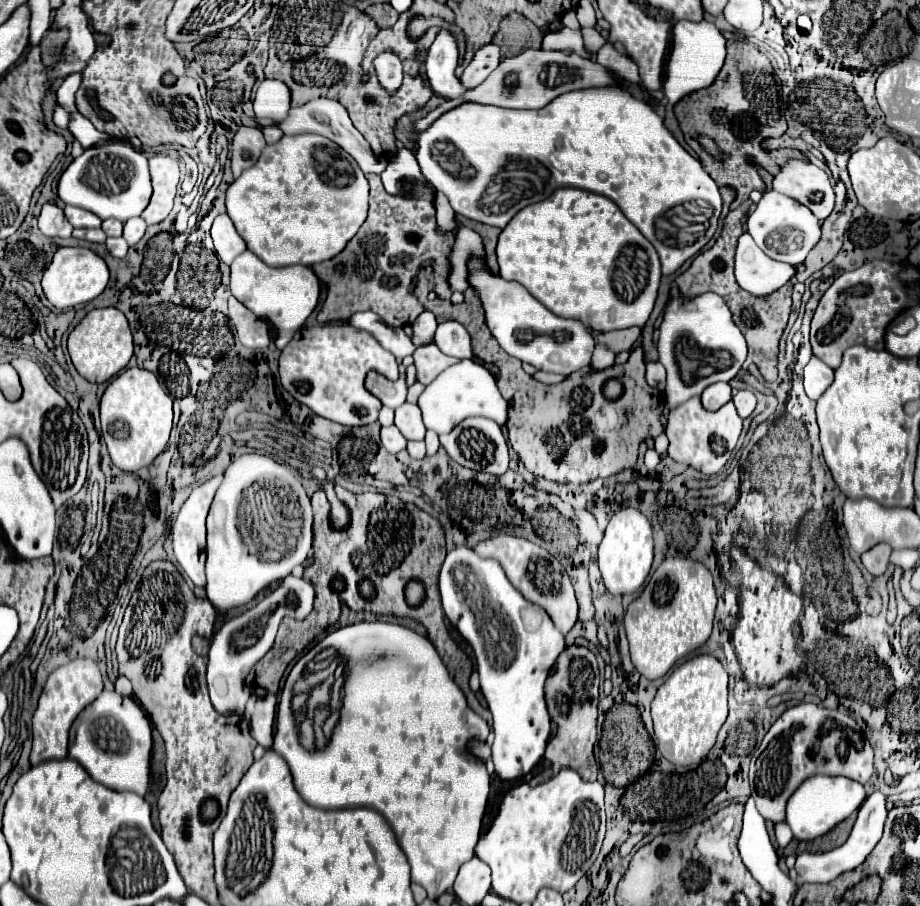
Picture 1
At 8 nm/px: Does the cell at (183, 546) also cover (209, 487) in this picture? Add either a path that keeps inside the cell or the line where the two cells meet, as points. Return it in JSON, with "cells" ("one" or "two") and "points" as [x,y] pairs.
{"cells":"one","points":[[192,516]]}

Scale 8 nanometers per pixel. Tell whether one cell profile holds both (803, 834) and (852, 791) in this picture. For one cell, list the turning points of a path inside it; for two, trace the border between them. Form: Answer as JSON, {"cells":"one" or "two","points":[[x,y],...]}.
{"cells":"one","points":[[824,807]]}

